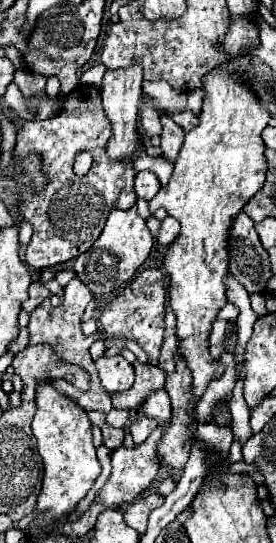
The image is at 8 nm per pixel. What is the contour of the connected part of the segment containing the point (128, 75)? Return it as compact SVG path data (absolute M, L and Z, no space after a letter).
M133 62L127 68L119 68L119 70L107 70L101 82L101 98L103 98L103 108L107 118L113 124L113 138L107 146L107 154L115 160L121 158L131 158L135 170L151 170L159 180L161 186L167 184L171 172L173 172L173 162L167 162L163 156L151 158L147 156L143 150L139 150L139 132L137 132L137 110L139 110L139 102L143 96L143 66L141 62Z

